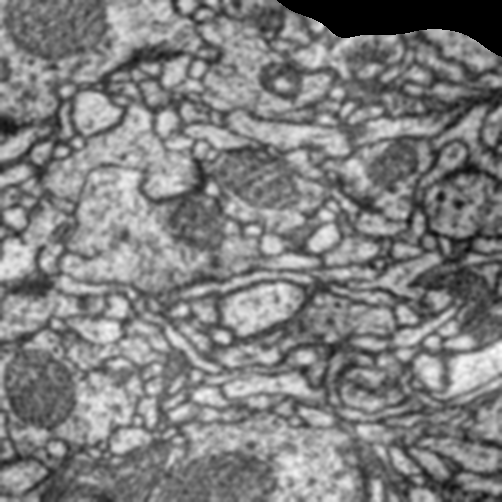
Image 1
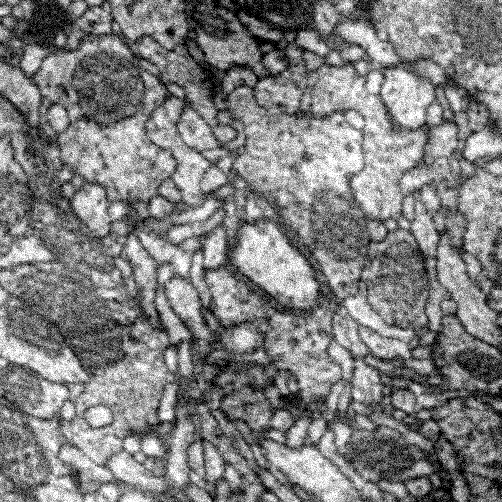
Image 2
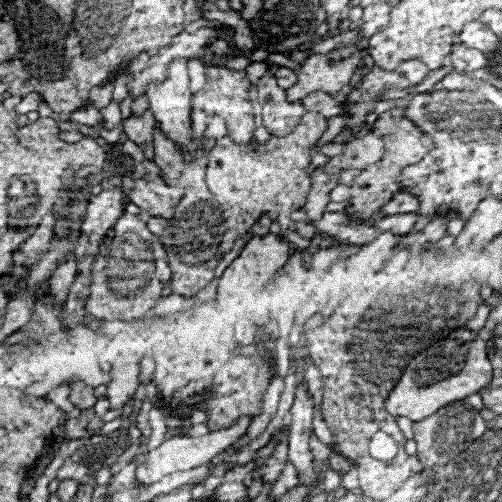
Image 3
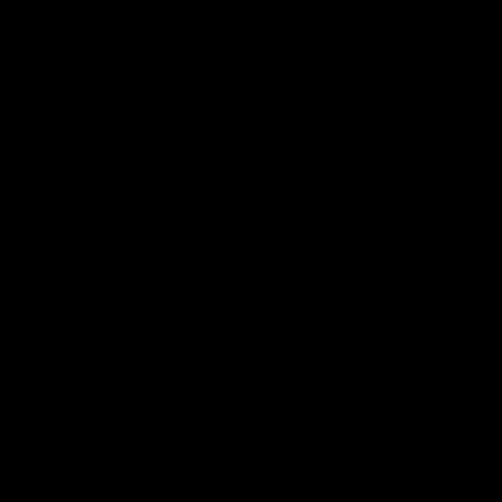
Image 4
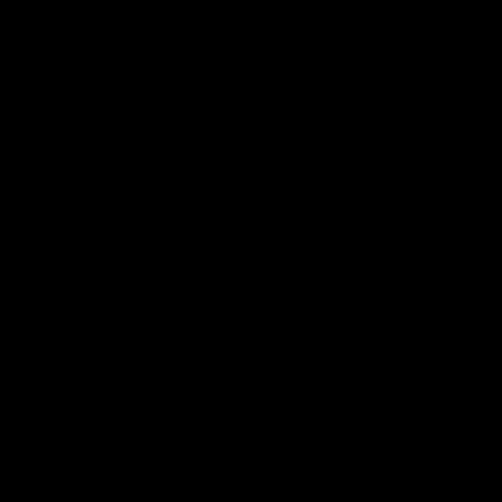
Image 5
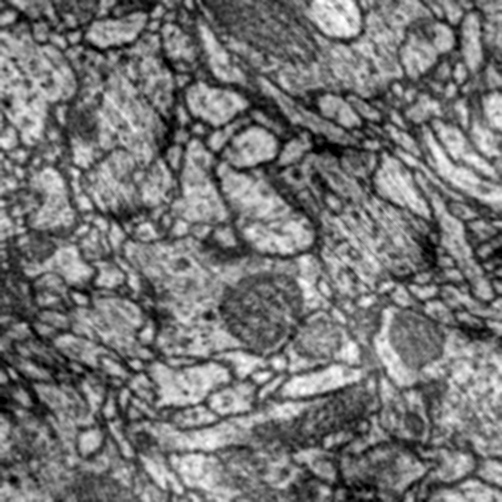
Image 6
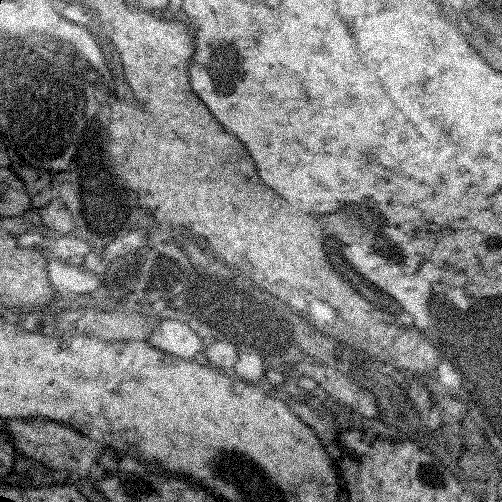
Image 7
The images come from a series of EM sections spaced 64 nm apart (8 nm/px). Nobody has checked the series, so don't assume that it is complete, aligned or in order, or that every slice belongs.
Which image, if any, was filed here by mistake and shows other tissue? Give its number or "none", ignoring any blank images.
7

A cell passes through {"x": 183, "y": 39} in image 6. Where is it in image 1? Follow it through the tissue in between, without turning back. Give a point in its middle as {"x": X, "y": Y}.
{"x": 121, "y": 441}

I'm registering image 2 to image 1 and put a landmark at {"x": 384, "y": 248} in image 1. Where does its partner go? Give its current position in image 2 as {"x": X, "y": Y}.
{"x": 402, "y": 386}

